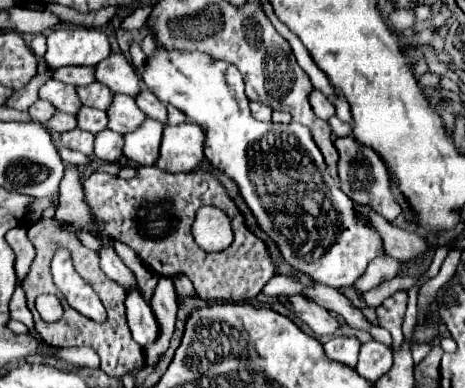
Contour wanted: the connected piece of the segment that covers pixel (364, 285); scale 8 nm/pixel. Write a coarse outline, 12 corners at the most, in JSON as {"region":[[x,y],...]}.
{"region":[[388,253],[376,257],[354,283],[360,293],[394,279],[400,263]]}

